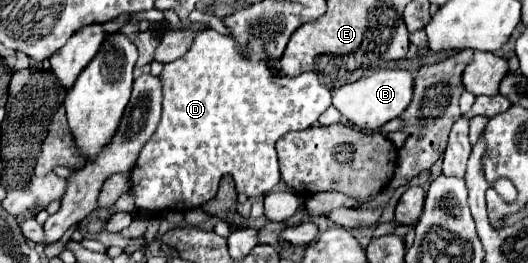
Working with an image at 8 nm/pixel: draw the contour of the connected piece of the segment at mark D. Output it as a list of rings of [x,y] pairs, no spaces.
[[[202,30],[200,34],[196,34],[196,42],[192,42],[188,54],[184,54],[182,58],[178,58],[176,62],[170,62],[162,68],[162,92],[164,92],[164,100],[162,100],[162,120],[154,132],[154,136],[146,142],[146,146],[142,148],[138,160],[136,160],[136,168],[132,170],[132,194],[136,196],[136,208],[138,210],[146,210],[146,212],[168,212],[168,210],[176,210],[176,212],[186,212],[192,208],[202,206],[204,202],[212,200],[218,192],[218,182],[224,174],[234,176],[236,182],[236,190],[240,194],[246,194],[248,198],[252,196],[264,196],[268,194],[278,182],[280,182],[280,170],[278,170],[278,158],[276,158],[276,150],[274,144],[278,138],[282,138],[286,132],[292,130],[304,130],[316,124],[318,116],[330,106],[330,90],[326,86],[322,86],[316,78],[316,74],[312,72],[304,72],[296,78],[286,78],[280,74],[274,74],[272,70],[268,70],[264,64],[260,62],[250,62],[246,58],[242,58],[242,50],[238,48],[238,44],[224,34],[218,34],[214,30]]]

